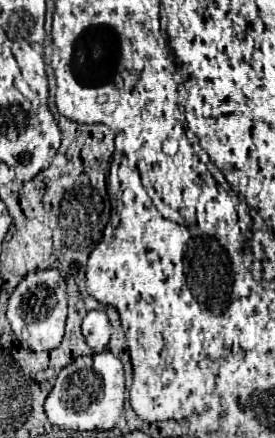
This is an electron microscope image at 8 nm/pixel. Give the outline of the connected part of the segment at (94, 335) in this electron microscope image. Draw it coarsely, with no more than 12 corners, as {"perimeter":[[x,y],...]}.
{"perimeter":[[89,311],[81,331],[95,353],[105,351],[111,323],[105,311]]}

